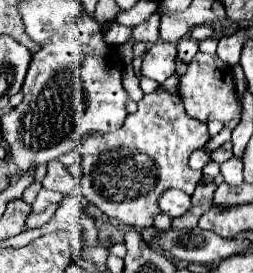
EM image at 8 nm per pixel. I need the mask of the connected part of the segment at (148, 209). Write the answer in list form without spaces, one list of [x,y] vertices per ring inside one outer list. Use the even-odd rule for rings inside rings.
[[[160,87],[144,95],[138,103],[138,111],[126,117],[122,129],[108,135],[92,135],[82,141],[80,155],[84,173],[78,179],[80,193],[106,217],[124,227],[136,231],[152,227],[152,217],[160,213],[156,201],[162,191],[176,187],[188,195],[194,193],[203,173],[189,167],[188,157],[208,141],[210,133],[206,123],[188,117],[180,99]]]

